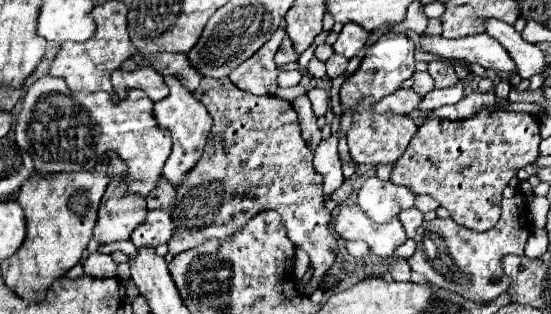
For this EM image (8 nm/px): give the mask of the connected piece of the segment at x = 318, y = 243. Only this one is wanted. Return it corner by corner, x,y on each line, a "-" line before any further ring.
203,78
199,88
193,90
193,96
205,104
205,108
213,118
213,126
201,160
195,164
195,168
189,170
189,176
185,176
185,180
179,186
175,186
177,200
171,210
175,222
175,234
167,242
169,254
175,256
183,250
191,250
209,238
225,240
227,236
237,232
251,216
273,208
283,216
289,240
303,249
313,262
315,268
313,278
301,283
305,294
310,296
317,290
321,276
335,262
337,240
329,232
331,212
323,202
323,186
321,186
323,178
313,168
313,152
309,150
307,142
301,136
301,126
297,122
297,114
291,102
281,100
277,96
249,94
245,90
239,90
229,78
219,78
219,80

